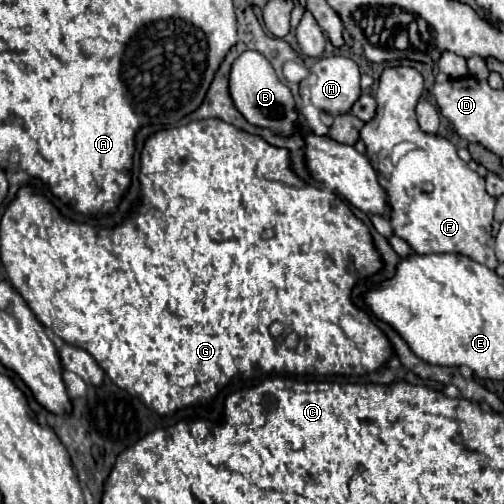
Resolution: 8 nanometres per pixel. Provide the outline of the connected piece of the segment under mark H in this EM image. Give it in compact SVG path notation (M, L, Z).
M346 56L316 60L304 84L310 88L310 102L330 116L350 112L362 94L358 64Z

